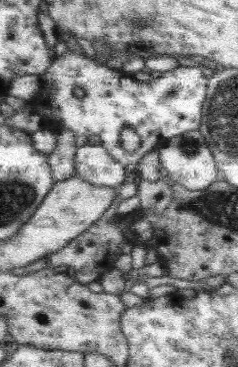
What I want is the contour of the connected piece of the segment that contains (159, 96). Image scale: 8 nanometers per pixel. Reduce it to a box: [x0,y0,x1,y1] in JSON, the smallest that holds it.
[28,51,208,167]

